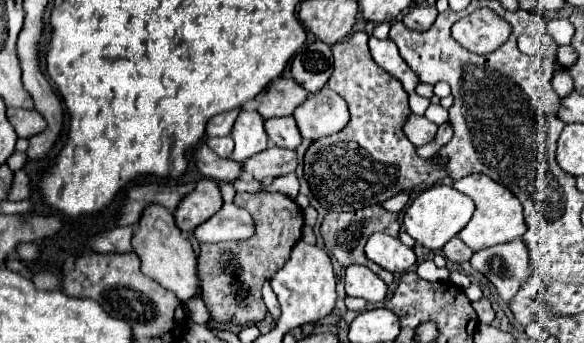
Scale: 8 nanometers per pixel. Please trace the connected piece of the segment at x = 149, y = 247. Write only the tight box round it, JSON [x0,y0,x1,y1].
[133,204,199,302]

